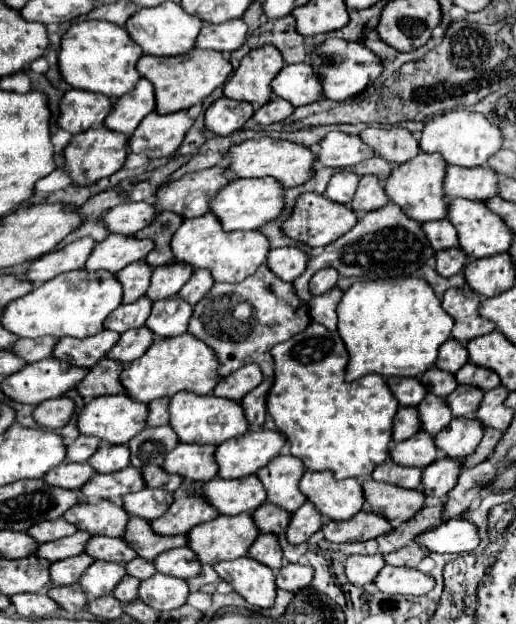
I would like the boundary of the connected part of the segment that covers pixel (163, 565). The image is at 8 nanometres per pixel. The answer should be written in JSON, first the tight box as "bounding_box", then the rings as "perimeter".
{"bounding_box":[155,546,201,578],"perimeter":[[[183,546],[183,548],[171,548],[167,552],[163,552],[161,556],[155,558],[155,568],[161,574],[169,574],[175,578],[195,578],[201,574],[201,560],[197,558],[197,554]]]}

